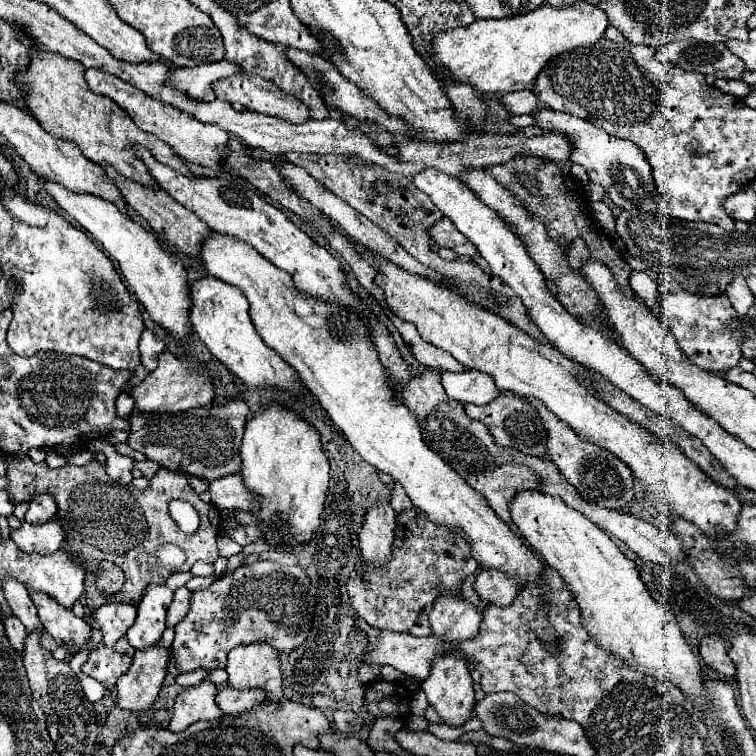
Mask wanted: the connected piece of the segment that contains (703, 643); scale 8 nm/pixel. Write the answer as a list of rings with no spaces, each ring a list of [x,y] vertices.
[[[704,636],[698,642],[698,654],[704,664],[726,678],[734,678],[736,666],[726,654],[726,640],[722,636]]]

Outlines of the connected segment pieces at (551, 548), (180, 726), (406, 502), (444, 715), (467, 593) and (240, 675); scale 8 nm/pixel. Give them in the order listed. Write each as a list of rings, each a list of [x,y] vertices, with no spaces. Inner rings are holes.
[[[528,490],[528,492],[516,492],[510,504],[512,522],[516,524],[520,536],[546,560],[548,566],[558,570],[558,574],[564,578],[566,586],[572,590],[574,598],[578,600],[584,616],[584,628],[592,636],[596,636],[598,644],[606,648],[608,652],[616,654],[624,662],[628,662],[636,672],[650,674],[658,678],[660,682],[670,682],[678,686],[690,700],[700,696],[702,692],[702,670],[698,656],[690,650],[686,644],[680,626],[674,618],[674,612],[660,606],[646,590],[644,582],[640,580],[640,574],[636,570],[636,564],[628,560],[618,546],[606,536],[596,524],[592,524],[584,514],[576,512],[574,508],[568,508],[560,498],[552,498],[540,490]]]
[[[210,680],[200,682],[198,686],[190,686],[176,696],[174,714],[168,724],[172,732],[180,732],[198,720],[216,720],[222,716],[216,704],[218,686]]]
[[[396,482],[394,488],[392,488],[392,492],[390,492],[390,504],[392,504],[392,508],[394,508],[398,514],[404,512],[404,510],[408,510],[408,508],[412,506],[412,502],[410,502],[410,498],[406,496],[404,488],[400,486],[400,482]]]
[[[446,650],[442,654],[436,654],[432,658],[430,674],[422,682],[422,690],[428,696],[430,706],[440,714],[440,718],[446,724],[452,726],[462,726],[470,718],[470,710],[474,706],[474,688],[472,688],[472,678],[470,678],[470,668],[468,662],[464,660],[460,650]]]
[[[472,574],[472,576],[468,576],[461,587],[461,595],[464,600],[468,600],[468,602],[472,602],[475,606],[480,606],[482,601],[476,594],[473,586],[474,580],[476,580],[476,574]]]
[[[270,644],[236,646],[228,654],[228,682],[234,688],[262,688],[268,692],[268,702],[278,702],[282,696],[280,684],[280,660],[276,648]]]

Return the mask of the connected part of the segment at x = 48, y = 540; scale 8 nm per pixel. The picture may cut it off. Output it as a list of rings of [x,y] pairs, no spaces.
[[[56,516],[46,520],[44,524],[28,524],[24,522],[18,530],[12,532],[12,540],[24,552],[38,552],[38,554],[52,554],[64,542],[64,528]]]

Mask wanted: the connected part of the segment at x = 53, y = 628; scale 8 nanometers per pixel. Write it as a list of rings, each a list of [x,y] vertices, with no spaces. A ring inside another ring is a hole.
[[[30,588],[28,592],[34,606],[38,608],[38,618],[44,630],[54,640],[62,642],[66,652],[78,652],[82,646],[86,646],[90,638],[90,624],[84,618],[76,616],[72,608],[64,608],[56,600],[48,598],[48,594],[44,592],[32,592]],[[66,644],[72,644],[72,646],[66,646]]]

